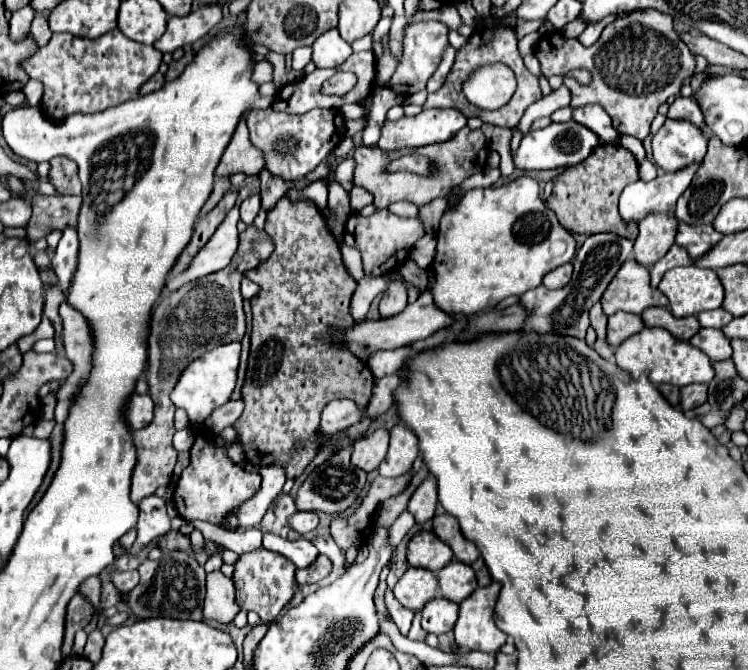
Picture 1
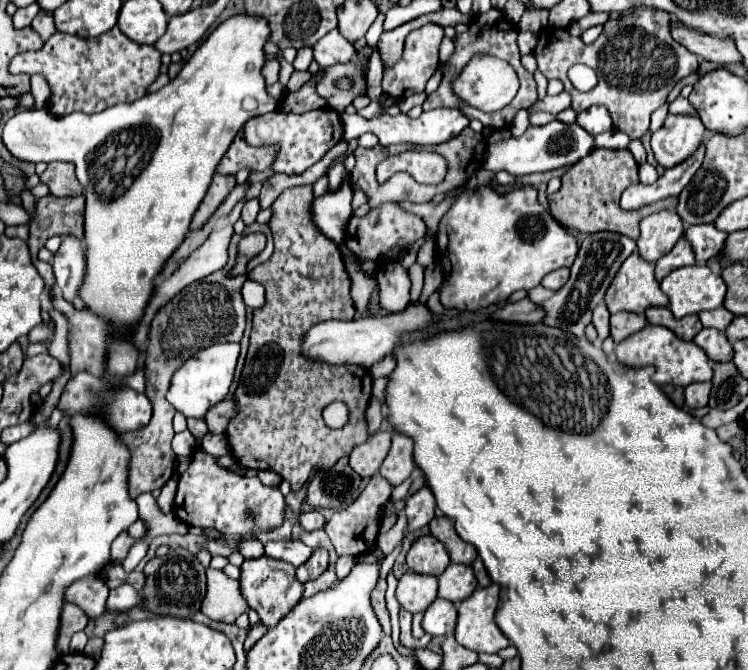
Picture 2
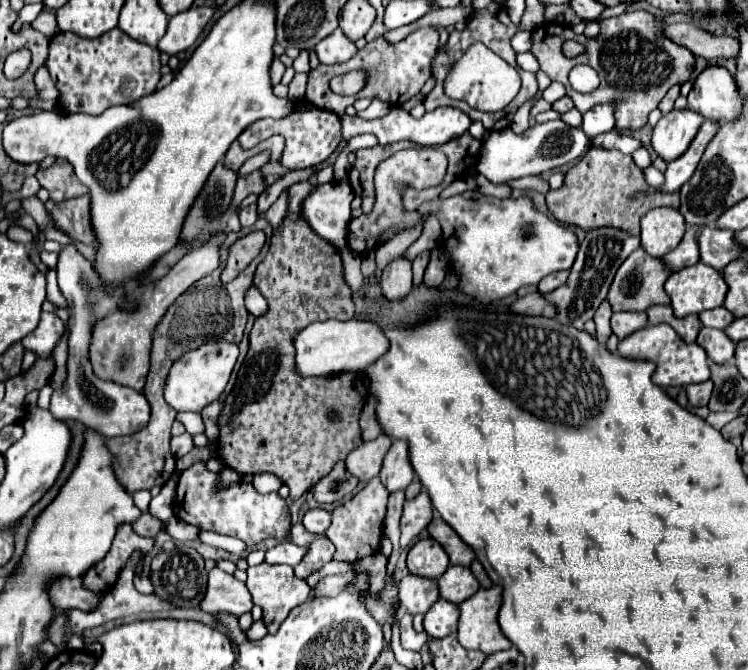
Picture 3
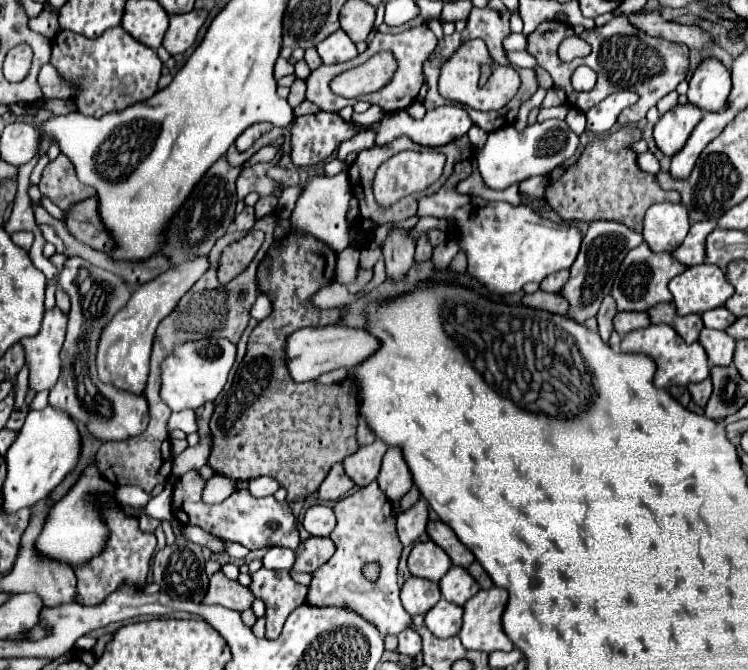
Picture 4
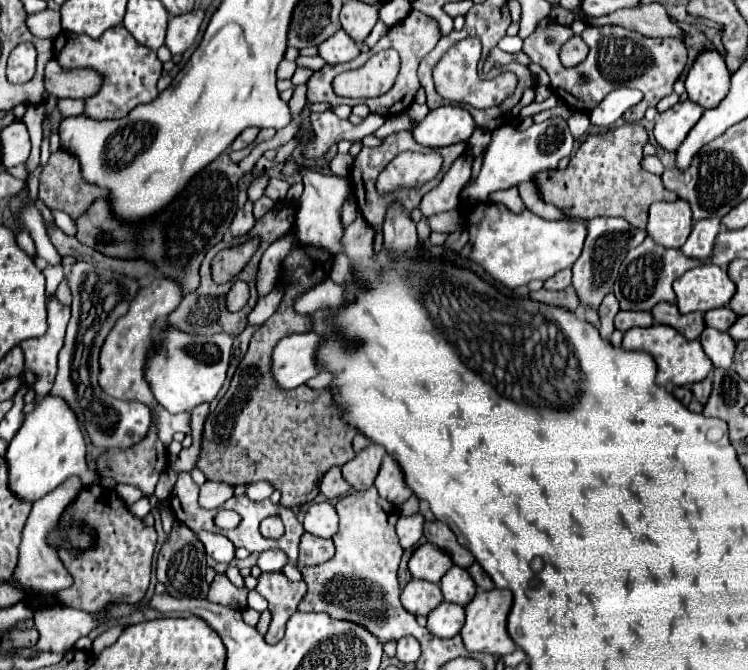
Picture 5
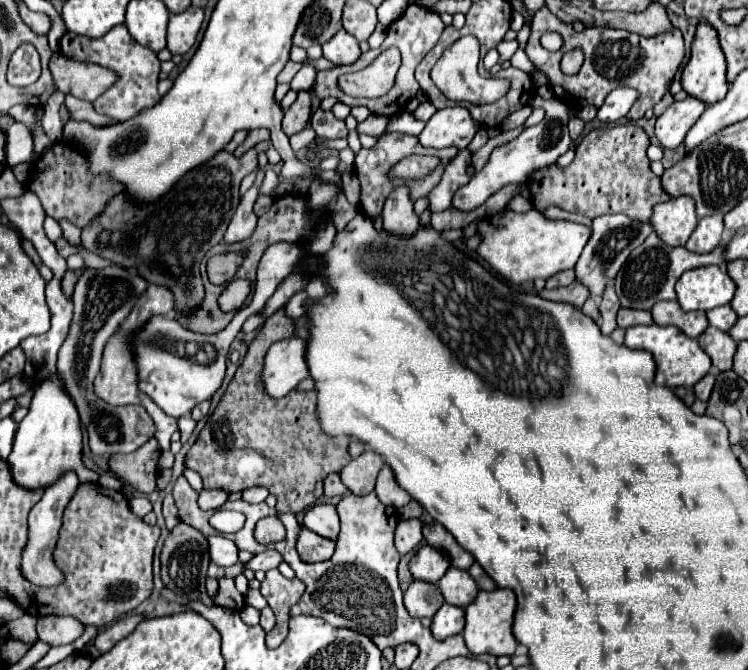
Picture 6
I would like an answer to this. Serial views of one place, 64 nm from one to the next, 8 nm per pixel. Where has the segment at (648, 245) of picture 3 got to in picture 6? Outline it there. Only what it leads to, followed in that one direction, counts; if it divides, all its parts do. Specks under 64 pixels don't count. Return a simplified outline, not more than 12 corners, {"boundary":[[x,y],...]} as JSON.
{"boundary":[[690,196],[656,204],[650,224],[668,246],[696,228]]}

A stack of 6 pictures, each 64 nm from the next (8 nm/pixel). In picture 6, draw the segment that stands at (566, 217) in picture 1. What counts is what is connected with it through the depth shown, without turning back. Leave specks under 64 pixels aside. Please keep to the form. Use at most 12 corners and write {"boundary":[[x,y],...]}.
{"boundary":[[636,124],[530,176],[536,210],[648,222],[670,200]]}

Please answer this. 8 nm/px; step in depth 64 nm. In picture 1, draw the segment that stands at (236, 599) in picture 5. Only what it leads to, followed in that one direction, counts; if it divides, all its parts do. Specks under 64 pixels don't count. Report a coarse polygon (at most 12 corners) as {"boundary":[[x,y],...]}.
{"boundary":[[220,570],[208,574],[204,616],[232,622],[234,584]]}

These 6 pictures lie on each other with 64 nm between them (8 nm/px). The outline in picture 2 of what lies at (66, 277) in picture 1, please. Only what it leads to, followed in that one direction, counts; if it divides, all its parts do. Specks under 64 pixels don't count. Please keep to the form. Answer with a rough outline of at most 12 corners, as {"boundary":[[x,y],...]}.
{"boundary":[[64,236],[52,260],[62,296],[78,310],[84,276],[84,248],[76,236]]}

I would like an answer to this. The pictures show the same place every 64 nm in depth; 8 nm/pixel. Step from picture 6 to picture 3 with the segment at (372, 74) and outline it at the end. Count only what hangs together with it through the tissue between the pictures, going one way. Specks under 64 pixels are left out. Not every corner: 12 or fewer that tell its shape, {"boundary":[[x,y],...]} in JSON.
{"boundary":[[348,72],[332,78],[338,94],[356,94],[364,86],[364,72]]}

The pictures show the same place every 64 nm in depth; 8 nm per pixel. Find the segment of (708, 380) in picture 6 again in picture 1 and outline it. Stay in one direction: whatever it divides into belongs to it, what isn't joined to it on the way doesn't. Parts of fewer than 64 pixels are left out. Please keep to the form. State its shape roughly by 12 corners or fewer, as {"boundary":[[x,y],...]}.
{"boundary":[[706,384],[680,390],[680,406],[692,412],[706,402]]}

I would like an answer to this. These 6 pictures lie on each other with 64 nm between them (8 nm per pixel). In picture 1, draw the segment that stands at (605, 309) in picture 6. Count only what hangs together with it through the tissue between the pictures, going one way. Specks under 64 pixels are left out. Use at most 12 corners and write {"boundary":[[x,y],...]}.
{"boundary":[[600,302],[590,310],[590,326],[598,340],[606,336],[606,320]]}

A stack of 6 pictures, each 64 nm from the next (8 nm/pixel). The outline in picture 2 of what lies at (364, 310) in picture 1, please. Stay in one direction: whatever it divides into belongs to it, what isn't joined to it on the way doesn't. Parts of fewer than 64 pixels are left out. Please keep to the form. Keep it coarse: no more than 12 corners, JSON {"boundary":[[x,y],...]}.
{"boundary":[[348,268],[352,302],[358,312],[368,308],[378,290],[374,276]]}

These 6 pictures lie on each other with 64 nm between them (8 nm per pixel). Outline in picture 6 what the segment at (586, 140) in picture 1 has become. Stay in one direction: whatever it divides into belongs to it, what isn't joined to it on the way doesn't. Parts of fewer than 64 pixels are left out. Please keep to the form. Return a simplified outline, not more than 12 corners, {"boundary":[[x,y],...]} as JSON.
{"boundary":[[544,100],[546,118],[494,148],[456,192],[474,210],[526,182],[572,146],[568,106]]}

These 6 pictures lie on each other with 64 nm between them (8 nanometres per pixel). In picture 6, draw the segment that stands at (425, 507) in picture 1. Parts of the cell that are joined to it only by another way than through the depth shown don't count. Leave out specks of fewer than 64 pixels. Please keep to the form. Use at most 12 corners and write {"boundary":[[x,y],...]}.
{"boundary":[[400,520],[396,548],[410,552],[422,542],[422,522]]}

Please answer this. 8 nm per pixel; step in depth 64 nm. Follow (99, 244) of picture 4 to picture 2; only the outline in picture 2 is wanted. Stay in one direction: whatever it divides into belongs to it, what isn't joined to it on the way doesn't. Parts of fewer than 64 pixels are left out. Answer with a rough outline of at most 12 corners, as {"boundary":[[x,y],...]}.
{"boundary":[[84,196],[38,198],[28,246],[34,262],[50,236],[82,238]]}

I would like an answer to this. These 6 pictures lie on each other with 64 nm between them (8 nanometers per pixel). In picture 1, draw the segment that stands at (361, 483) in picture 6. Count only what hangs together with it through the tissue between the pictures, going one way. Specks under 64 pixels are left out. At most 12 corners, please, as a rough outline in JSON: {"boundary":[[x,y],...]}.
{"boundary":[[376,428],[356,440],[352,464],[376,470],[386,456],[390,432]]}

